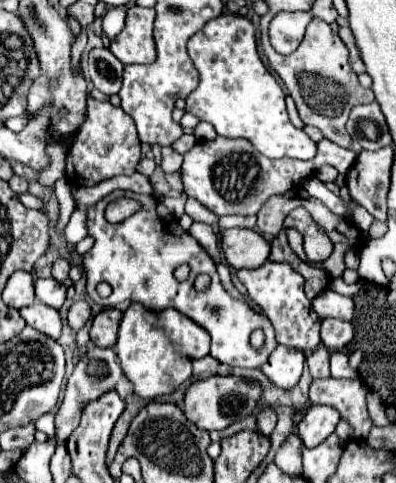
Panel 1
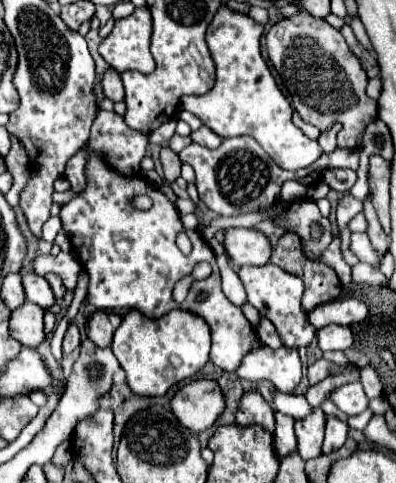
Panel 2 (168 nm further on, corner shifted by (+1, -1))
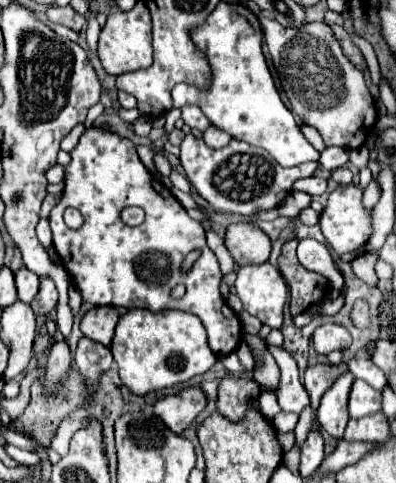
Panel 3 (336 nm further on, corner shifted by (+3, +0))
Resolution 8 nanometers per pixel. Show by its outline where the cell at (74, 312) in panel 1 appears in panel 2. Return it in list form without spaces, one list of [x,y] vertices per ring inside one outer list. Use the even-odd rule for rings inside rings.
[[[69,325],[67,327],[67,333],[65,333],[65,339],[63,339],[63,353],[73,353],[77,347],[79,347],[79,331],[75,325]]]

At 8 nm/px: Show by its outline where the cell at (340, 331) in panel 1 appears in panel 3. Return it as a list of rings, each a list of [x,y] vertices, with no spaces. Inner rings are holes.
[[[323,324],[313,332],[313,346],[317,354],[329,354],[333,350],[345,350],[351,346],[351,334],[339,324]]]

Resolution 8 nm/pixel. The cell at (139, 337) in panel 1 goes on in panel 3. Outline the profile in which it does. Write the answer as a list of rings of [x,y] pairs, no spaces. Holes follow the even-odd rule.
[[[129,310],[117,322],[111,352],[119,366],[121,382],[133,394],[149,394],[187,382],[197,374],[205,374],[217,362],[217,356],[209,350],[207,332],[201,320],[181,310]]]

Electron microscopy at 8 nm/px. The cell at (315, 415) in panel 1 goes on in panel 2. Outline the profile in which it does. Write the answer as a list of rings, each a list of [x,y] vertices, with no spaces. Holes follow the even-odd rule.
[[[321,409],[311,411],[307,417],[295,423],[297,441],[299,441],[299,455],[307,461],[313,457],[321,457],[321,443],[325,431],[325,413]]]

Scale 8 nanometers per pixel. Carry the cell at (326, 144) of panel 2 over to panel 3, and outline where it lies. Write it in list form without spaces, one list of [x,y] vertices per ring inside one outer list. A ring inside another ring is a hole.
[[[327,146],[323,152],[321,152],[321,166],[327,168],[327,170],[335,170],[335,168],[341,168],[349,162],[349,148],[335,148],[335,146]]]

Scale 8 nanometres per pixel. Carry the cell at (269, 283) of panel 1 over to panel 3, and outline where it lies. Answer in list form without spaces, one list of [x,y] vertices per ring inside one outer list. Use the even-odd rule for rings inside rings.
[[[265,262],[259,266],[249,264],[239,268],[235,290],[251,316],[257,316],[271,328],[283,326],[283,308],[289,292],[283,276],[275,266]]]

